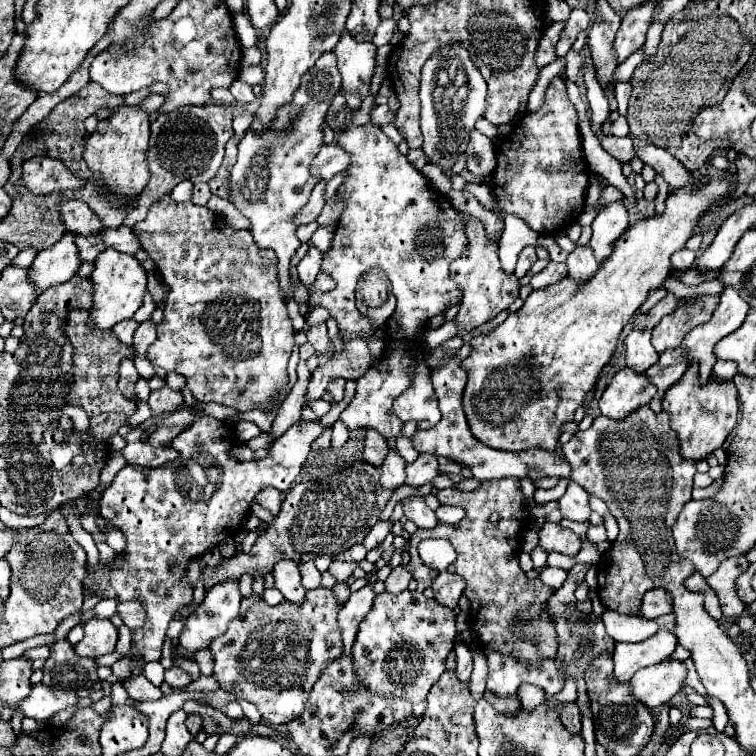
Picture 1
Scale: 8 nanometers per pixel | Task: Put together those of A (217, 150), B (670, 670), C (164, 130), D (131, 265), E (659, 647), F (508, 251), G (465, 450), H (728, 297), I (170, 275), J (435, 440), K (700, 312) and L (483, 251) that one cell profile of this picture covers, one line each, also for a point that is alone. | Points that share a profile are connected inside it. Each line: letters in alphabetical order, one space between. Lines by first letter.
A C
B
D
E
F
G J
H
I
K
L

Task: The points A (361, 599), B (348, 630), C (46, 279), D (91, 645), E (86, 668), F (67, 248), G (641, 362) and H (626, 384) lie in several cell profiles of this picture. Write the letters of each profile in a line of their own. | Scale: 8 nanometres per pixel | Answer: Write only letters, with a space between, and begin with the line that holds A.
A B
C F
D
E
G
H

